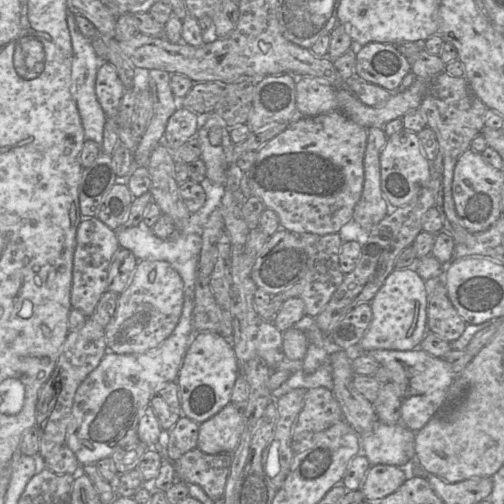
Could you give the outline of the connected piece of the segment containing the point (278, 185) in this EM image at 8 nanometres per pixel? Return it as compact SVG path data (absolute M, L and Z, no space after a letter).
M341 111L296 116L283 132L257 150L253 165L245 172L251 195L259 197L266 208L275 211L281 228L293 234L338 233L343 225L353 219L354 207L362 195L367 129Z

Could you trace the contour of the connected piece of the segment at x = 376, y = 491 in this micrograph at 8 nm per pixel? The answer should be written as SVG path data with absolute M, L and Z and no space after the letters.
M385 464L371 465L361 484L360 491L365 500L378 503L397 491L406 479L406 468Z

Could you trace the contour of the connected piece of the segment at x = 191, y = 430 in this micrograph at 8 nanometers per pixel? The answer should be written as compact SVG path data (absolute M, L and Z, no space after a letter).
M181 415L174 427L165 435L165 458L174 462L186 452L197 448L199 426L197 422Z

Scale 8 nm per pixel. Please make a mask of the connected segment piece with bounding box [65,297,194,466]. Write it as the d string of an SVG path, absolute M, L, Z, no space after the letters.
M184 298L183 310L177 326L158 347L142 354L116 354L107 351L95 368L78 387L67 426L66 445L75 453L81 466L95 464L109 458L117 450L139 442L138 425L151 399L170 382L177 382L179 370L189 347L189 336L193 331L194 300Z

